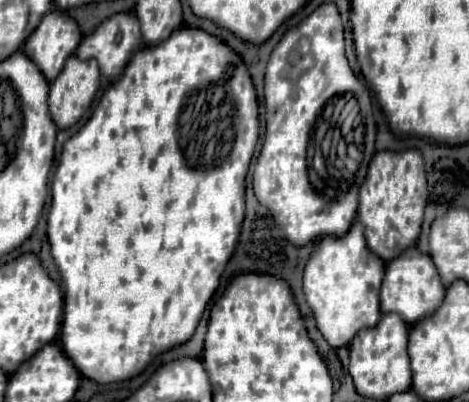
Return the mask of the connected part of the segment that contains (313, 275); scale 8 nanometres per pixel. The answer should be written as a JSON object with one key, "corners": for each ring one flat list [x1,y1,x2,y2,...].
{"corners":[[358,220,346,232,346,238,322,238,316,244,304,268,304,296,312,308,316,328,332,348,348,346,358,330,378,324,378,286,382,284,382,274,384,262,368,250]]}

